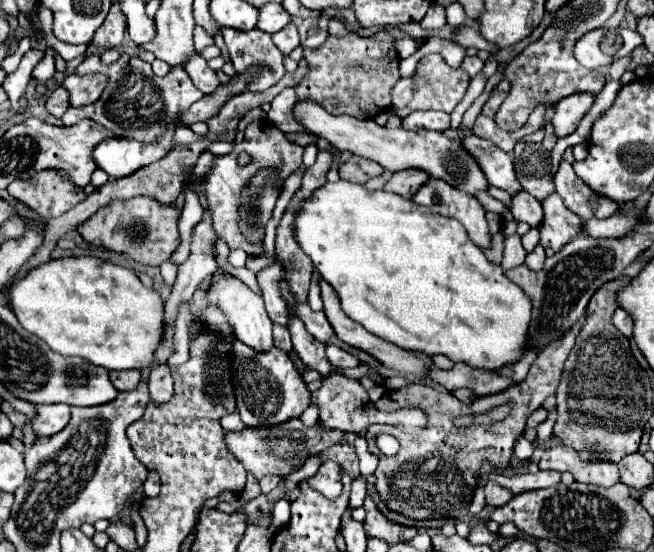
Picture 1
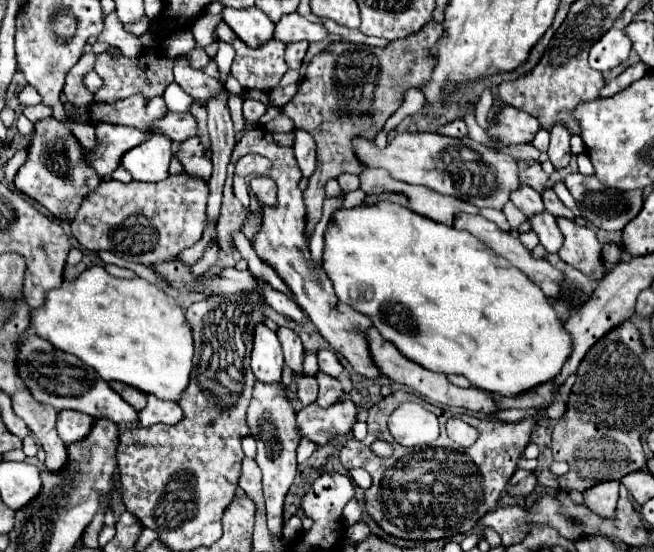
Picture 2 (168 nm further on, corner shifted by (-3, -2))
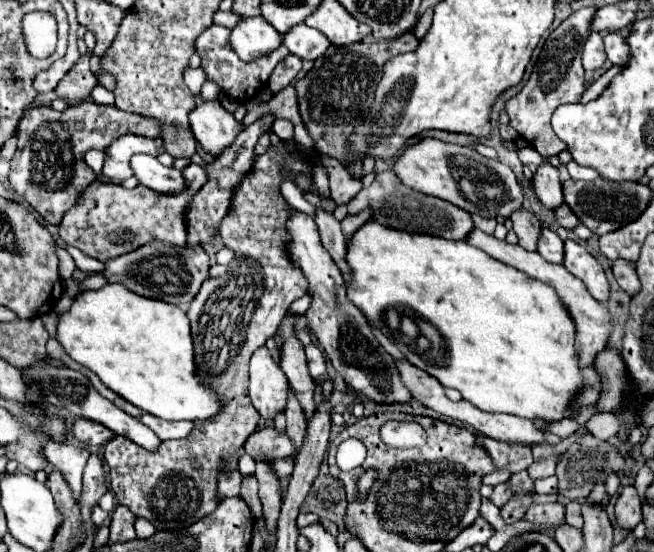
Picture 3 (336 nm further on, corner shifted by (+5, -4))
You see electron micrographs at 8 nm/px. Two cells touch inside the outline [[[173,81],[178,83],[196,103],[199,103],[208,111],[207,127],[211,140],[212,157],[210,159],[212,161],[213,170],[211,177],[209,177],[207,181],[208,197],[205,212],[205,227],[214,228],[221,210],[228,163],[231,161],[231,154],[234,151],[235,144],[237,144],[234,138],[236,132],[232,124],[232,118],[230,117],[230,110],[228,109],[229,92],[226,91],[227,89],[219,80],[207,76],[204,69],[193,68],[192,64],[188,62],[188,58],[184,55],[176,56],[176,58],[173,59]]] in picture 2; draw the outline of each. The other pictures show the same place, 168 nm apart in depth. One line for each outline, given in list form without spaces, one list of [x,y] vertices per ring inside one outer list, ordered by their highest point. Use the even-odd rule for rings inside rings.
[[[184,55],[173,59],[173,81],[203,107],[206,107],[208,99],[219,95],[222,85],[219,80],[207,76],[204,69],[193,68]]]
[[[222,84],[219,95],[212,96],[206,104],[207,122],[211,140],[213,165],[211,177],[207,181],[208,197],[205,212],[205,227],[215,227],[219,218],[223,199],[223,188],[227,178],[227,167],[234,151],[236,132],[228,109],[229,92]]]

